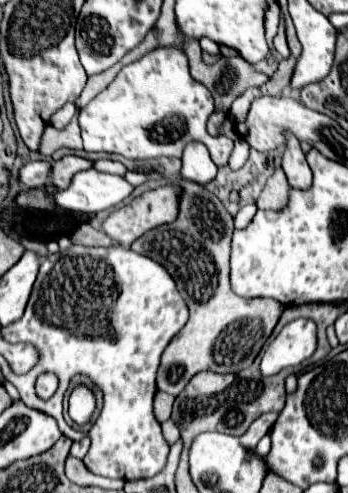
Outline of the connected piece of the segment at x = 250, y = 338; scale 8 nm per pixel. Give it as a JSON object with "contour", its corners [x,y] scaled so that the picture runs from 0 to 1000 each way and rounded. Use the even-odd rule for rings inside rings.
{"contour":[[[460,320],[448,333],[408,333],[397,349],[460,349],[471,361],[529,373],[511,446],[471,454],[402,479],[379,507],[466,535],[506,568],[517,600],[546,625],[546,649],[494,686],[466,718],[454,751],[454,791],[511,803],[517,791],[569,755],[690,755],[695,730],[730,710],[730,726],[793,665],[816,621],[782,604],[690,604],[661,588],[661,495],[672,475],[672,438],[644,414],[569,373],[517,365],[517,333],[506,320]],[[477,722],[489,722],[477,730]]]}

